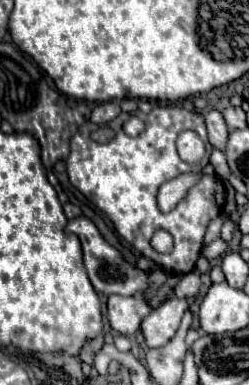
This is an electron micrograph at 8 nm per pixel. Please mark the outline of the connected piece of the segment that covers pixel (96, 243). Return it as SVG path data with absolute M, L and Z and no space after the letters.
M79 216L79 218L73 218L67 222L65 226L65 232L71 232L71 234L77 234L79 240L81 240L81 246L83 246L83 260L85 260L85 268L87 268L87 274L89 274L89 280L93 284L93 288L97 292L103 292L103 294L121 294L121 296L139 296L145 288L147 288L147 274L141 272L139 268L133 268L129 262L123 260L123 256L113 248L109 246L97 226L85 218L85 216Z

